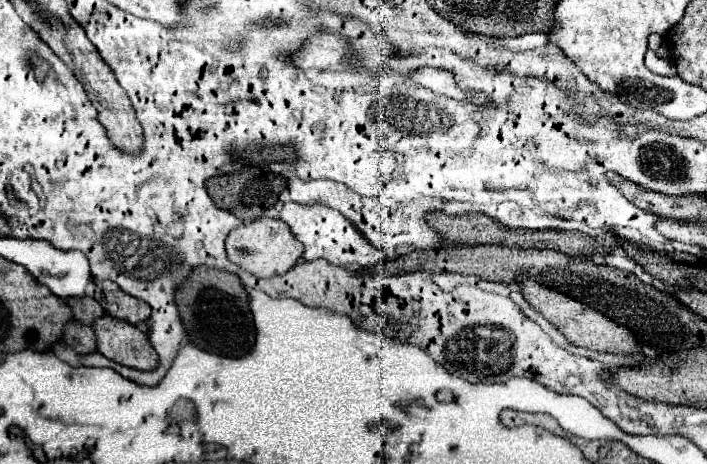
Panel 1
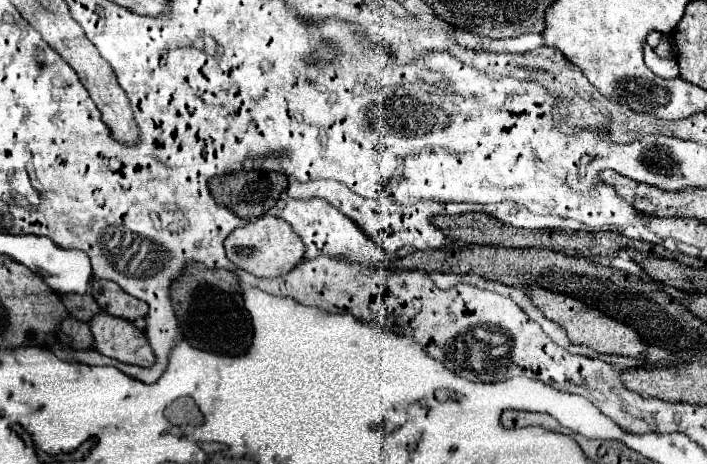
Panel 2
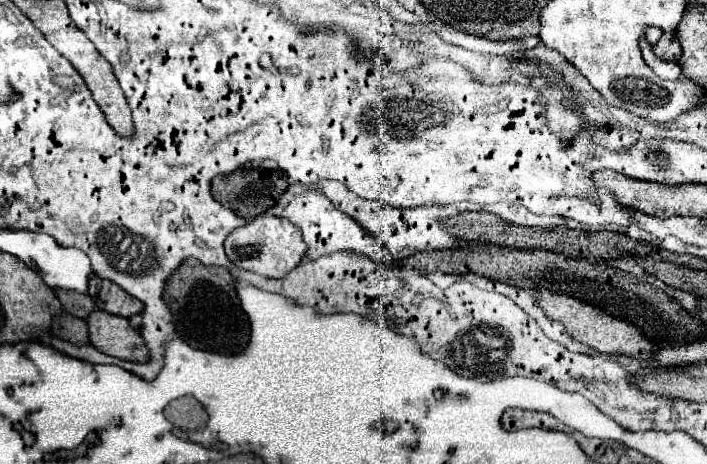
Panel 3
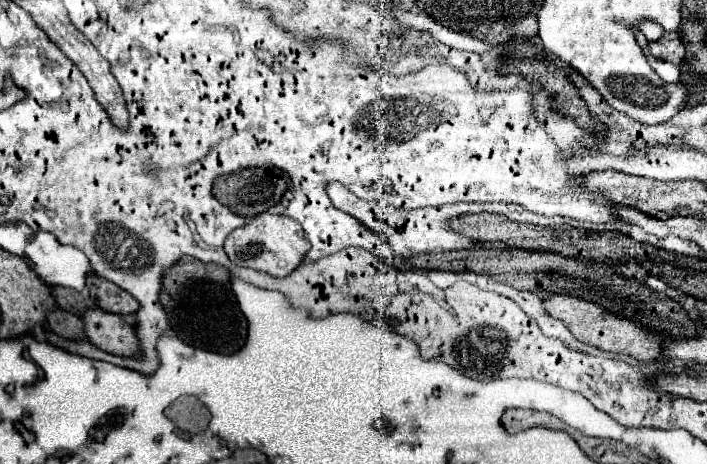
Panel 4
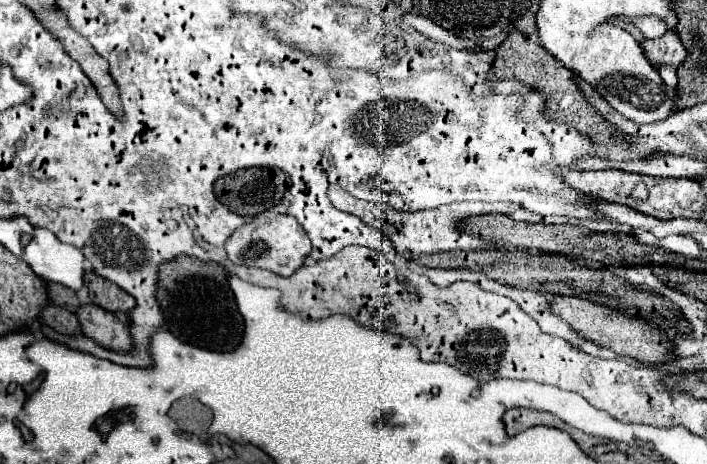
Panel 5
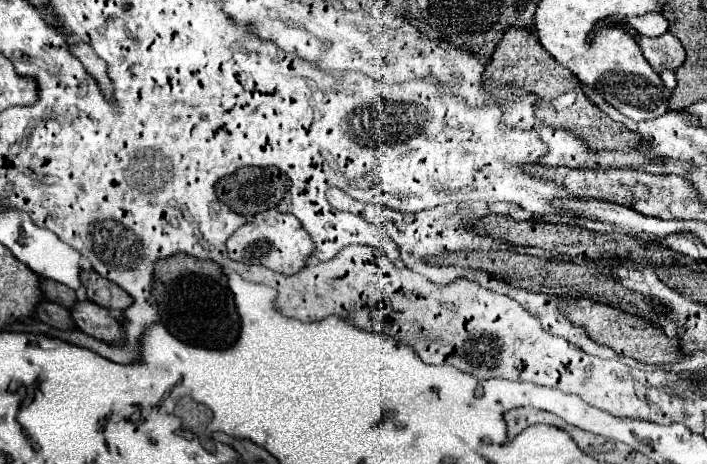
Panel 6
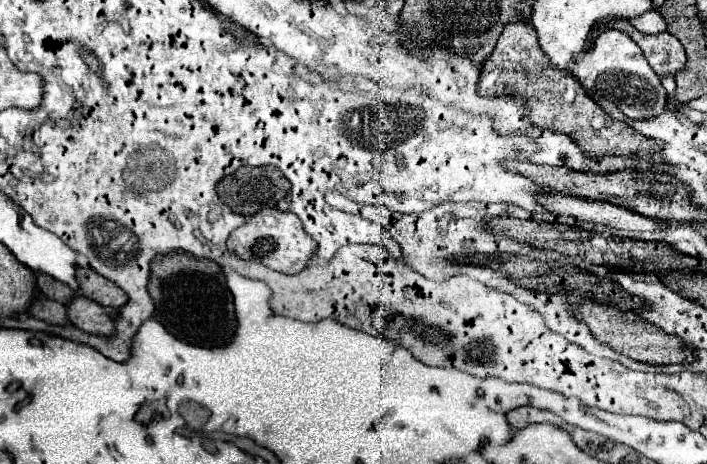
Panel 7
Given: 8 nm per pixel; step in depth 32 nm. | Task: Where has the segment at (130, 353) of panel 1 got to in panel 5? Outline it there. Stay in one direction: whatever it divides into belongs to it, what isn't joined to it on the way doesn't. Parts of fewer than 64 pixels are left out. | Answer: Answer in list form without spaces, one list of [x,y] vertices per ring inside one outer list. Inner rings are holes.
[[[84,304],[80,312],[76,314],[80,328],[86,336],[102,344],[104,348],[112,350],[126,350],[130,348],[130,332],[128,324],[122,320],[120,314],[106,312],[104,308],[98,308],[94,304]]]

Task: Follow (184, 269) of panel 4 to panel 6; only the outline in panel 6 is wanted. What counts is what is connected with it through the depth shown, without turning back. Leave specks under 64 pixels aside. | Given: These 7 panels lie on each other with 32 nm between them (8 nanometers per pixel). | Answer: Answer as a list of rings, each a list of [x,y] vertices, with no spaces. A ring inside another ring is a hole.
[[[190,254],[160,258],[154,264],[152,292],[158,304],[160,322],[178,340],[200,344],[204,348],[228,348],[234,344],[240,330],[240,318],[236,314],[234,296],[226,284],[226,276],[220,264],[198,260]]]

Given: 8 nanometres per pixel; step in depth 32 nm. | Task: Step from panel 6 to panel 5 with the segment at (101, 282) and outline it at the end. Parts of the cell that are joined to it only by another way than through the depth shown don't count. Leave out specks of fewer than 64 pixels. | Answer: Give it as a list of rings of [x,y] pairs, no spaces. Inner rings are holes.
[[[86,272],[84,274],[84,284],[88,288],[88,296],[92,304],[110,310],[110,312],[128,312],[134,308],[134,298],[124,292],[120,286],[112,284],[110,280],[98,276],[96,272]]]

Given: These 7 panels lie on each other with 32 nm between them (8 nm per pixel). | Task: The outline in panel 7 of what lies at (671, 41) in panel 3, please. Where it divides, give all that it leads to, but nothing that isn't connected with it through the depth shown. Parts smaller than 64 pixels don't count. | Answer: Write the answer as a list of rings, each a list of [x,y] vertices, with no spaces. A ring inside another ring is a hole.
[[[626,22],[624,30],[636,40],[640,50],[644,52],[648,64],[660,78],[664,76],[676,76],[686,66],[686,52],[676,36],[670,32],[660,32],[660,34],[644,34],[636,30],[630,22]]]

